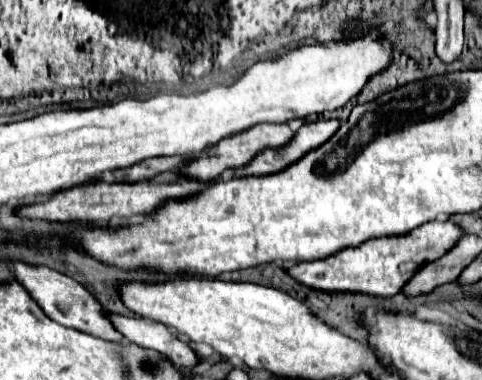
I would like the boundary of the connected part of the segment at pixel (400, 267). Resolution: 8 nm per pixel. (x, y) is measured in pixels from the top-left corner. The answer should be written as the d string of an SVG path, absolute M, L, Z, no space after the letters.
M435 220L423 224L421 228L417 228L417 232L411 232L409 236L367 240L365 244L361 244L361 248L345 248L345 252L337 252L333 256L313 260L313 262L303 262L291 268L289 276L293 276L295 280L299 280L309 288L317 288L325 292L349 290L349 292L367 292L375 296L395 296L417 274L421 266L447 254L461 238L463 232L455 222Z

